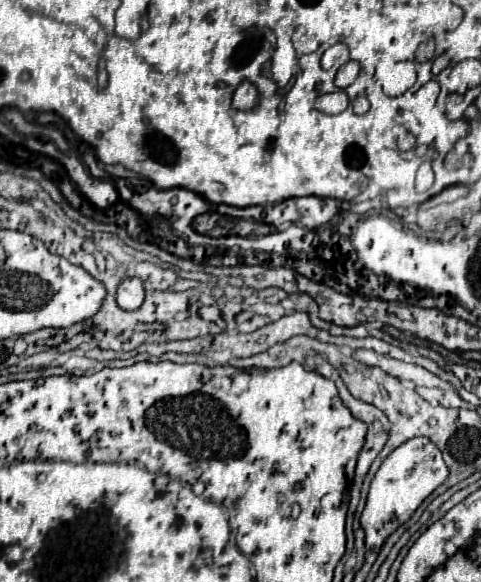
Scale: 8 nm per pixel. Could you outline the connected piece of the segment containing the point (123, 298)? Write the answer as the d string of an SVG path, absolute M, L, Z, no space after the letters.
M132 277L132 279L124 279L118 287L118 293L116 293L116 301L122 309L126 311L136 311L142 301L144 301L144 287L142 287L142 281Z

